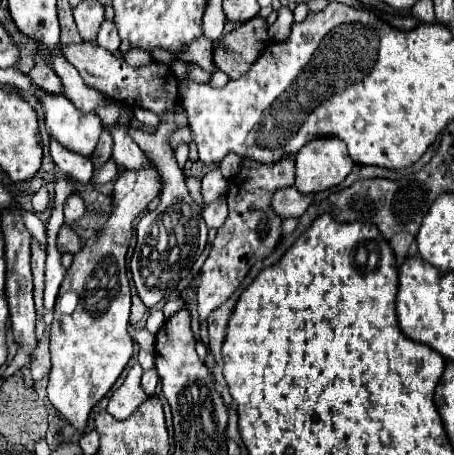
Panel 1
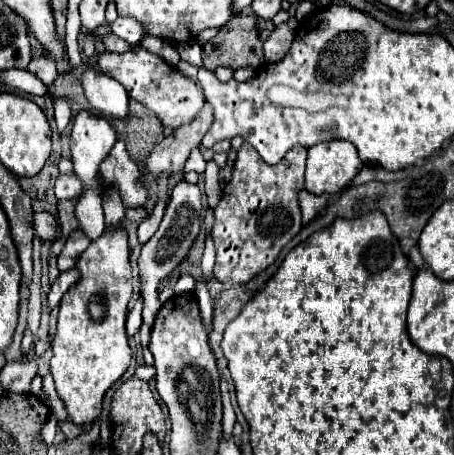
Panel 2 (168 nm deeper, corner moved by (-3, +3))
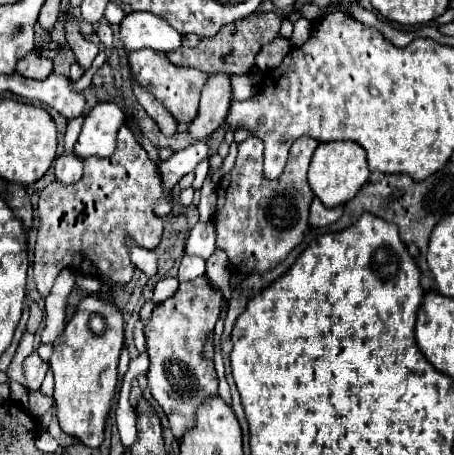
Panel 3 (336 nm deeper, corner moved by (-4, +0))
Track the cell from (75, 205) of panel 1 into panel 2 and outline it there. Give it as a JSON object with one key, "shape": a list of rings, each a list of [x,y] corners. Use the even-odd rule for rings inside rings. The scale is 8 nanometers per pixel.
{"shape":[[[59,176],[57,184],[55,184],[55,196],[57,200],[73,200],[81,196],[81,180],[77,180],[77,176]]]}

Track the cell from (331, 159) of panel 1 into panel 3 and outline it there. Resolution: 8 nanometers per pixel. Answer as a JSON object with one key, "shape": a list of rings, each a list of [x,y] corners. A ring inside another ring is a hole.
{"shape":[[[354,141],[320,143],[318,149],[314,151],[310,171],[308,171],[308,181],[312,191],[326,207],[344,205],[350,199],[354,199],[360,187],[368,181],[368,177],[370,177],[370,169],[366,163],[366,151]]]}

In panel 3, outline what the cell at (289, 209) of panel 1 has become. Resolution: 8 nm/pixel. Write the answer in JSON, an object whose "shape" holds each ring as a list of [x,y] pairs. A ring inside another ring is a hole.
{"shape":[[[314,199],[312,207],[310,207],[310,225],[312,227],[326,227],[326,225],[334,223],[336,219],[340,219],[340,215],[342,215],[342,207],[340,205],[328,209],[318,199]]]}

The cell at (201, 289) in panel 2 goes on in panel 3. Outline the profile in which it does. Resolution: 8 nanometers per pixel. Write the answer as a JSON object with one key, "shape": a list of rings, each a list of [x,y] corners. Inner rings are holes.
{"shape":[[[198,221],[190,231],[190,237],[188,237],[188,243],[186,243],[186,253],[208,259],[214,251],[216,251],[214,223],[212,221],[208,221],[208,223]]]}

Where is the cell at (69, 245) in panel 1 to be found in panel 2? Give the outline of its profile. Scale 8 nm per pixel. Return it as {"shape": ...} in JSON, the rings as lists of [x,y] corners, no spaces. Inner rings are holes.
{"shape":[[[49,212],[35,214],[35,230],[43,242],[53,242],[57,238],[57,218]]]}

